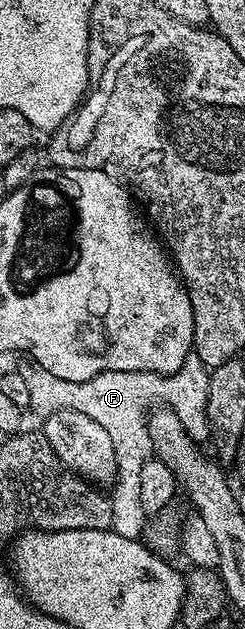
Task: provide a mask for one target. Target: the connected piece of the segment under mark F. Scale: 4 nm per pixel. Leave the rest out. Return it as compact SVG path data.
M30 364L26 375L21 375L20 381L28 388L29 409L35 410L39 416L48 415L54 410L84 412L84 416L96 420L96 424L100 424L100 428L108 432L109 438L112 439L112 452L116 452L118 469L110 494L112 504L110 529L125 538L141 539L148 515L140 500L140 472L144 472L144 464L152 457L150 433L146 423L148 411L154 403L165 403L169 409L176 412L190 439L199 444L205 443L211 437L209 418L206 415L209 378L209 373L203 378L194 378L194 374L182 374L182 382L178 382L173 376L163 376L158 382L150 382L150 378L142 378L136 372L104 372L92 380L73 382L60 380L60 376L52 376L52 372L42 369L37 364Z

